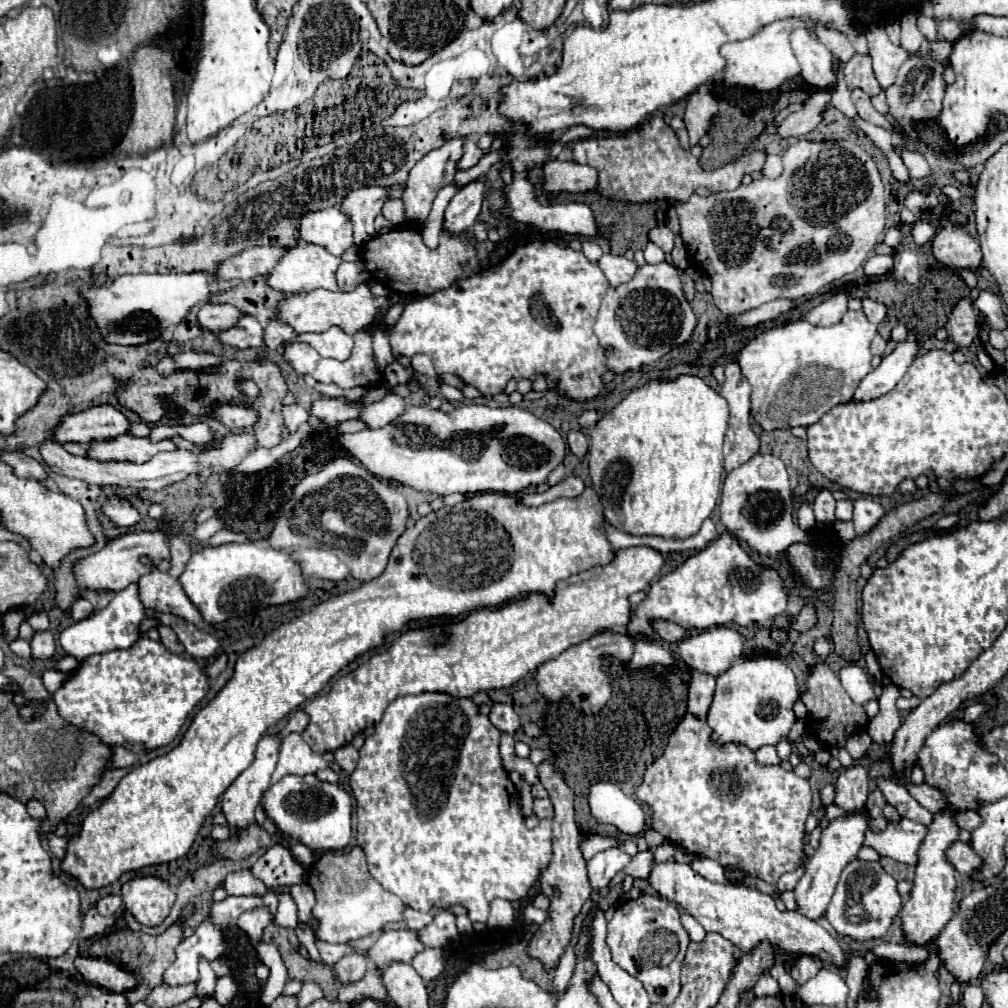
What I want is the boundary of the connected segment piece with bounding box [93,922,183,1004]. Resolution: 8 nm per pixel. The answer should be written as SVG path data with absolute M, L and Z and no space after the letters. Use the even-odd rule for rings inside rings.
M175 922L173 926L169 926L163 934L159 936L149 936L143 932L133 932L133 930L121 930L121 932L113 932L109 936L103 936L97 942L99 950L93 950L95 956L103 956L115 964L121 962L121 966L129 968L133 974L139 976L139 984L131 990L131 1004L137 1004L141 1000L145 1000L149 996L149 992L159 986L163 982L163 972L167 970L167 966L171 964L171 960L175 960L175 948L181 942L181 922Z

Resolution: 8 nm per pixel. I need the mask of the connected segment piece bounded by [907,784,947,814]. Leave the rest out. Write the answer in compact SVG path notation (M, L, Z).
M907 784L907 790L909 790L909 794L911 794L921 806L925 806L925 808L927 808L929 812L933 812L933 814L947 806L947 804L945 804L945 796L943 796L937 788L933 788L933 786L929 786L929 784L921 784L921 786Z

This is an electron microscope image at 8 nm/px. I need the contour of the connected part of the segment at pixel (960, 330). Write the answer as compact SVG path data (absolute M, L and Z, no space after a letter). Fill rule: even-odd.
M963 298L953 312L949 314L949 322L947 322L947 332L951 336L951 340L961 346L967 348L979 334L979 326L977 326L977 312L973 310L973 304L969 298Z

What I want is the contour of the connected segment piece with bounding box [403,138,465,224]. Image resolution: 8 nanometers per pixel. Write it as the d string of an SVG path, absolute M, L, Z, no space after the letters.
M449 138L441 148L431 150L429 154L425 154L411 170L409 180L405 184L405 192L403 192L403 202L405 202L405 222L407 224L421 224L433 206L433 200L437 196L437 192L451 184L457 172L457 162L463 156L463 146L465 146L465 138Z

